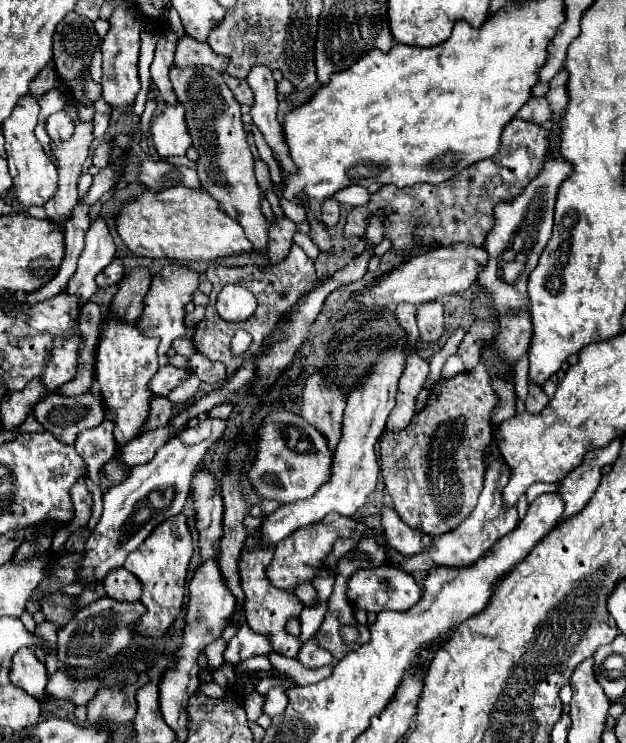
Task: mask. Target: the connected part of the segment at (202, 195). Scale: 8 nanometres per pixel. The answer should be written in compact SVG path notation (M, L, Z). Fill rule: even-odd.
M179 184L161 192L145 190L141 196L125 202L119 216L115 216L115 228L135 256L213 260L251 252L251 242L245 238L237 220L231 220L205 190L199 192Z

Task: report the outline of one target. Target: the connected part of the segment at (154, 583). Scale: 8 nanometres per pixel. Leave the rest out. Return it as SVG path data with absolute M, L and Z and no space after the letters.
M185 514L171 516L171 520L165 520L163 524L159 524L149 534L149 538L135 552L131 552L131 556L127 556L123 568L133 572L141 580L143 584L141 602L147 608L147 614L143 614L143 618L139 620L137 634L161 636L173 624L183 604L185 574L187 574L191 556L193 556L193 538L191 538Z

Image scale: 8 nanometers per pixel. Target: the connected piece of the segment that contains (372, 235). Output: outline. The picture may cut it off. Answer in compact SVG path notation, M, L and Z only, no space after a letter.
M373 216L369 220L369 226L367 226L367 236L365 236L369 242L373 244L379 244L383 240L383 224L381 224L381 216Z

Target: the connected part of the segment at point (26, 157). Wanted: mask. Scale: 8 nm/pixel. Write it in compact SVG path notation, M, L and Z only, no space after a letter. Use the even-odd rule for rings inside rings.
M23 96L13 114L3 122L3 136L5 136L5 150L7 150L7 164L9 164L9 174L13 178L13 192L17 202L27 208L27 206L45 206L51 196L57 192L57 168L49 160L49 156L43 152L41 144L37 142L33 130L37 126L37 116L39 116L39 104L37 100L31 100L31 96Z

